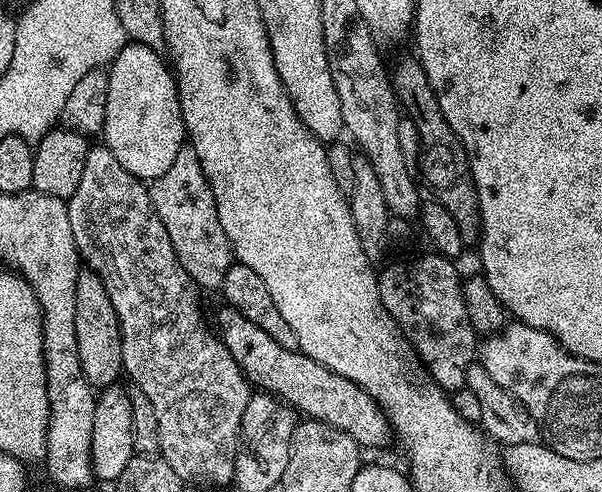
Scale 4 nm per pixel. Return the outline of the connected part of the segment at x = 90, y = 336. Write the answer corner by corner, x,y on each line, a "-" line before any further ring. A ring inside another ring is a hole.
89,267
80,272
77,279
77,315
73,315
77,327
77,355
81,359
81,371
92,390
102,391
114,385
124,372
121,351
121,327
117,311
103,286
103,280

